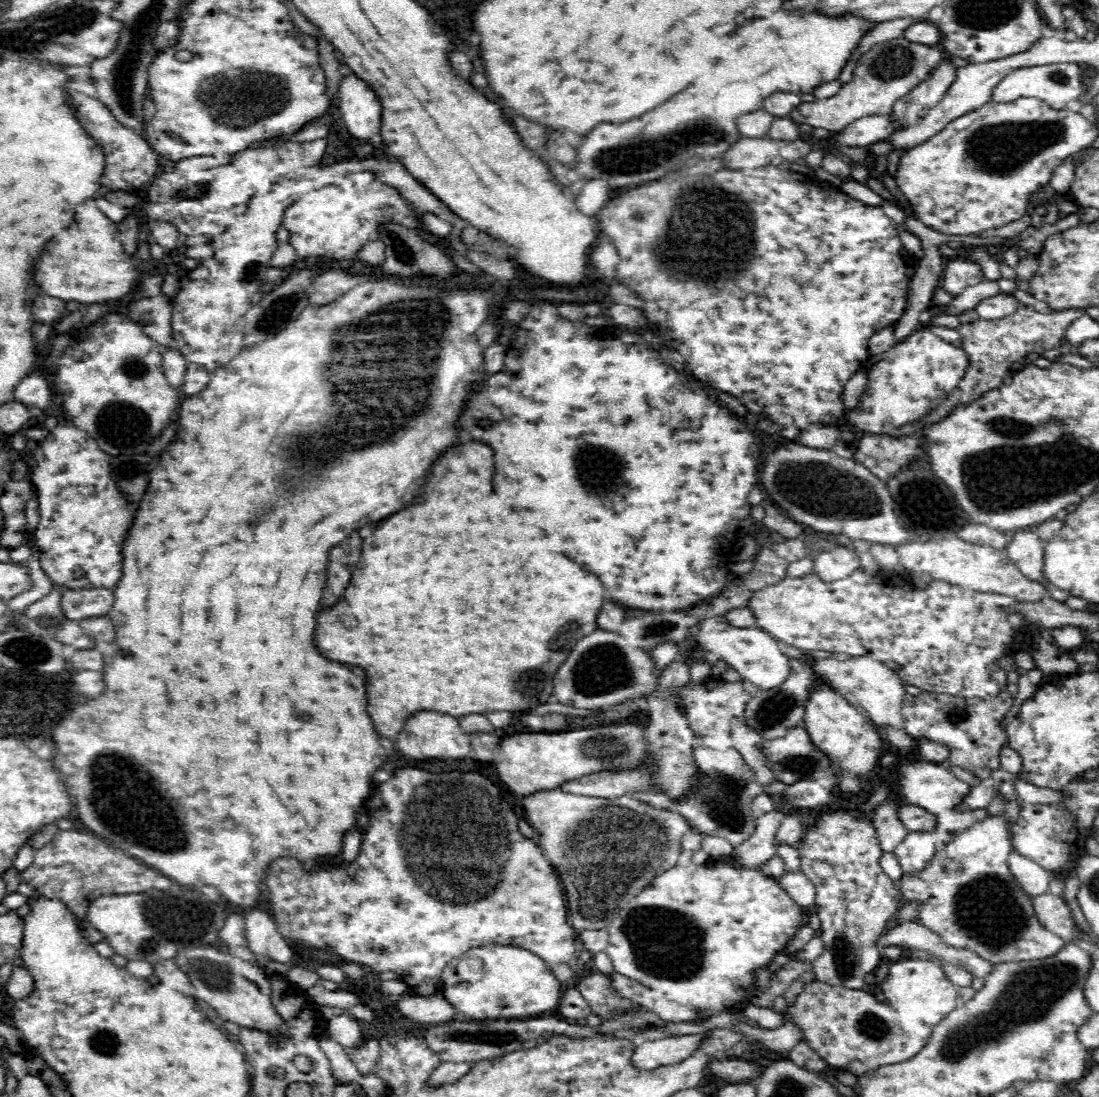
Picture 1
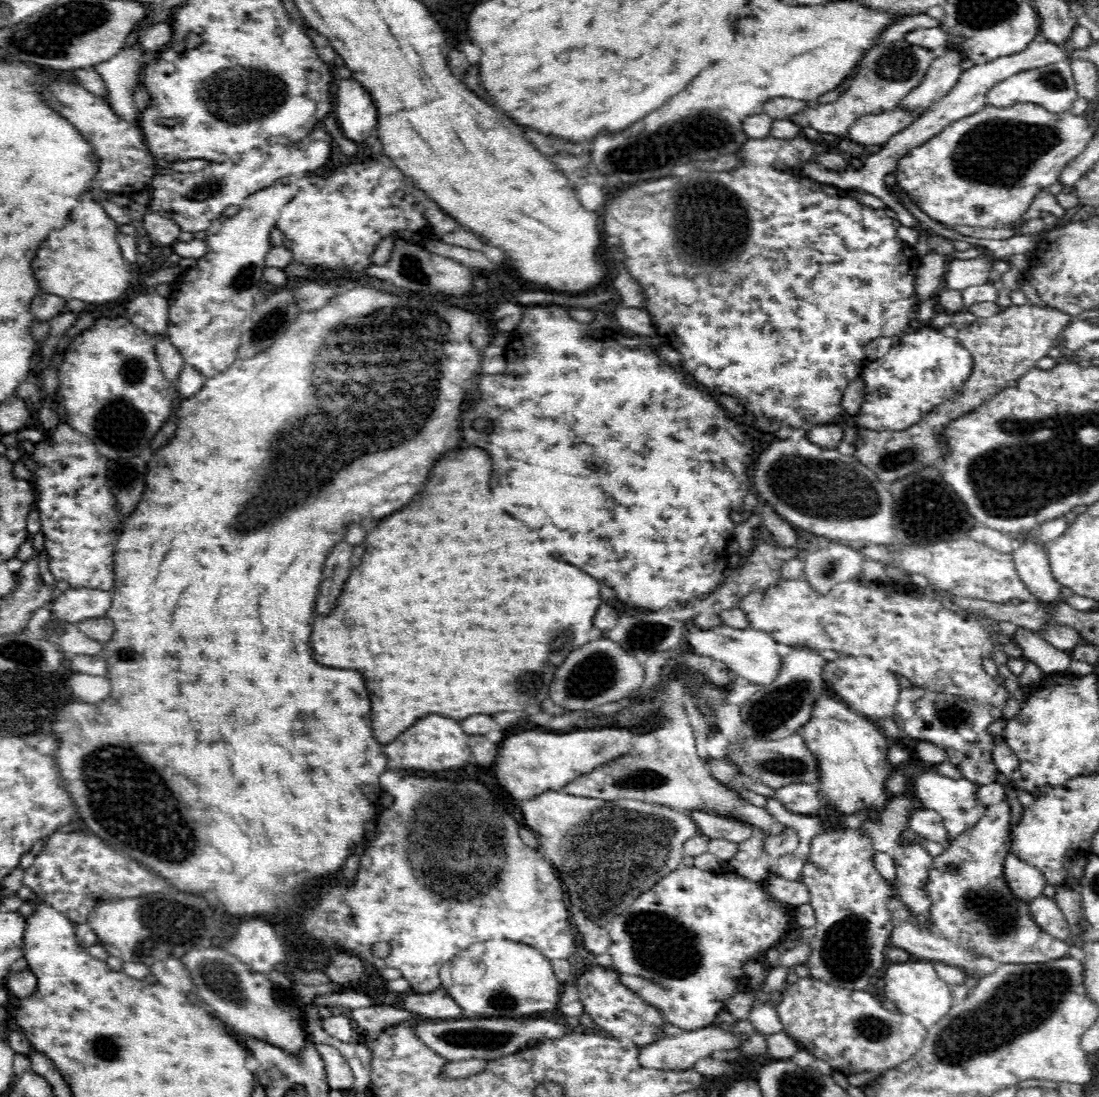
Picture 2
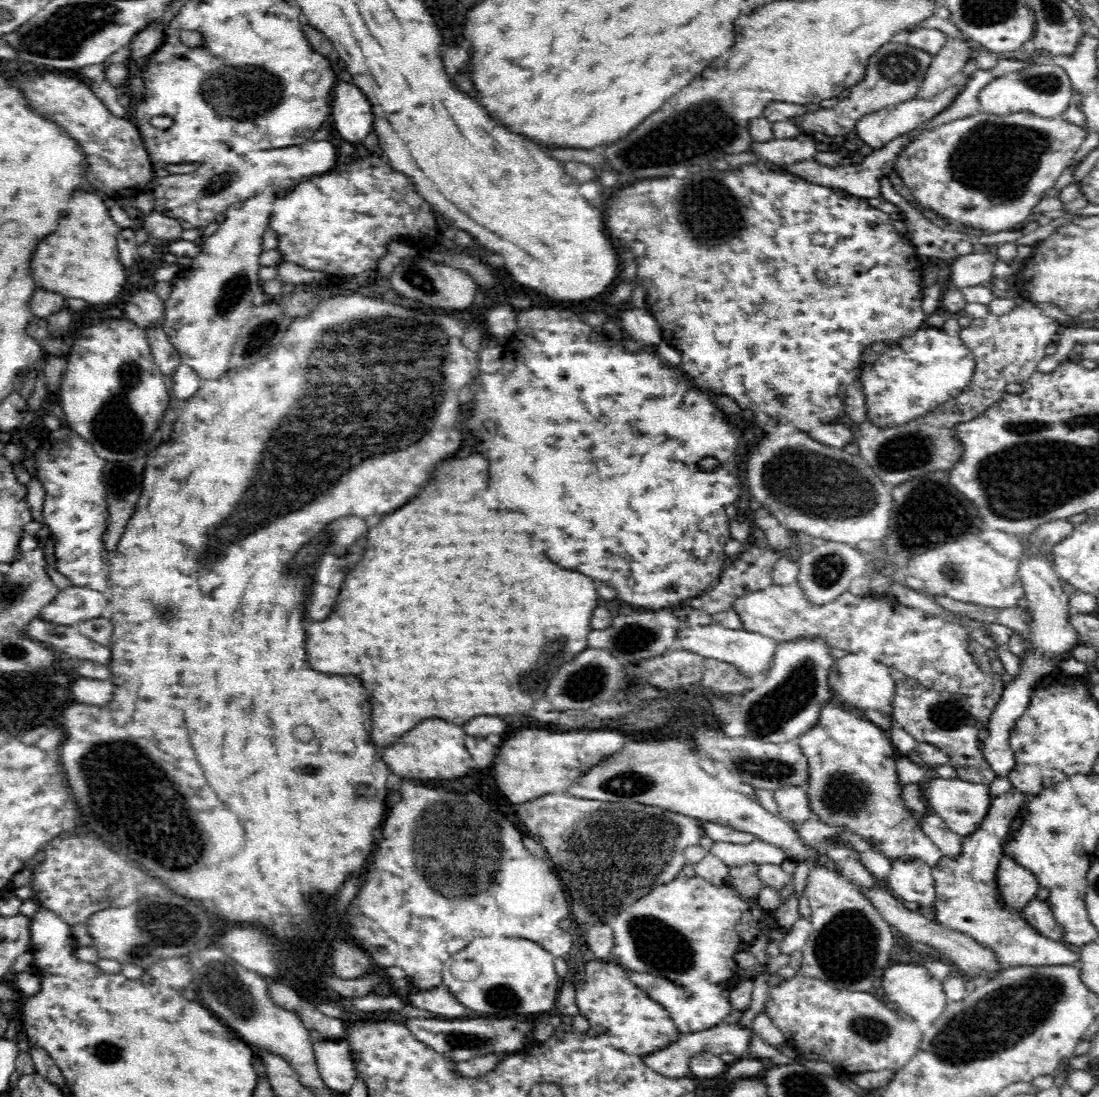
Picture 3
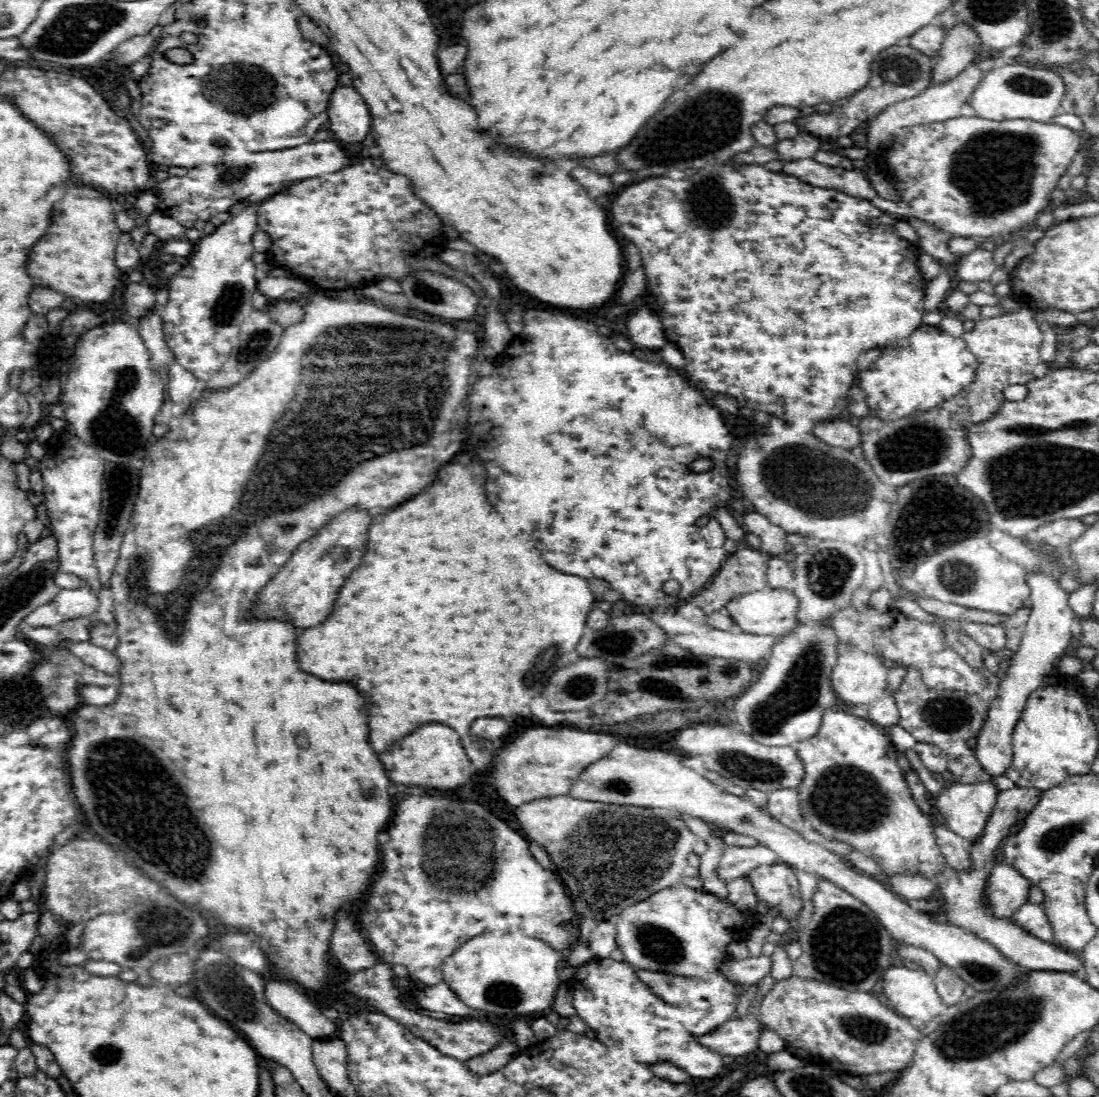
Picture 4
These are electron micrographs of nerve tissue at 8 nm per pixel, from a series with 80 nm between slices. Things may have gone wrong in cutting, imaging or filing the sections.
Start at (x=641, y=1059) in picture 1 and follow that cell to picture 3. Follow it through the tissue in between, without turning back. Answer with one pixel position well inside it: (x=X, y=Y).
(x=673, y=1061)

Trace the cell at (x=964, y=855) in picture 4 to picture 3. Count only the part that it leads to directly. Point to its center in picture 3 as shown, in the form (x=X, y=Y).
(x=950, y=843)

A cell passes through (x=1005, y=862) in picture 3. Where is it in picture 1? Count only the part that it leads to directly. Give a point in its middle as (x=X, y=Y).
(x=1035, y=881)

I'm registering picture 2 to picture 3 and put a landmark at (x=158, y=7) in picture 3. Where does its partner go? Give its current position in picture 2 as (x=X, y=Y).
(x=158, y=7)

